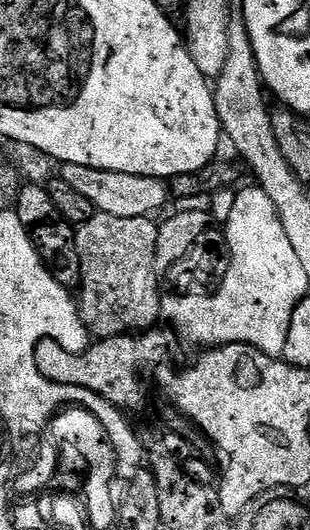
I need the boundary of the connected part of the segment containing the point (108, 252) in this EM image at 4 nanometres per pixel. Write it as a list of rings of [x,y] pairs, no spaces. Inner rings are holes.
[[[94,212],[87,223],[76,226],[81,283],[75,302],[77,314],[94,338],[137,335],[162,320],[159,279],[155,275],[155,247],[159,225],[153,217],[119,219],[119,215]]]

